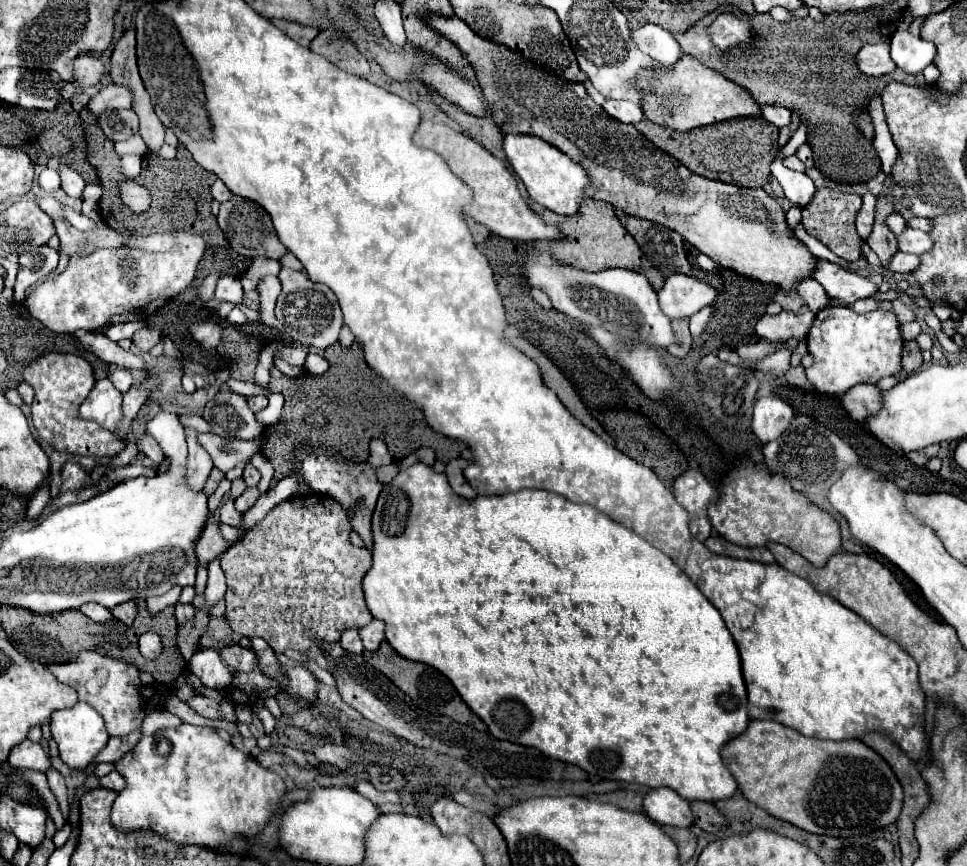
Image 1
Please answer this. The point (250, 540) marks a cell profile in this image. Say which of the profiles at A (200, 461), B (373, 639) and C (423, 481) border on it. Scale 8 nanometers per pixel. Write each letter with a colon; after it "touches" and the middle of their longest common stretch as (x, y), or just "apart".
A: apart
B: touches (366, 624)
C: touches (362, 586)

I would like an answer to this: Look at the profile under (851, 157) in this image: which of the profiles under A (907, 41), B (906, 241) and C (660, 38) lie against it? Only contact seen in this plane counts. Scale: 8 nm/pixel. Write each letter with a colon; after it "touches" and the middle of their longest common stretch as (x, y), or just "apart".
A: touches (908, 72)
B: apart
C: touches (678, 43)

